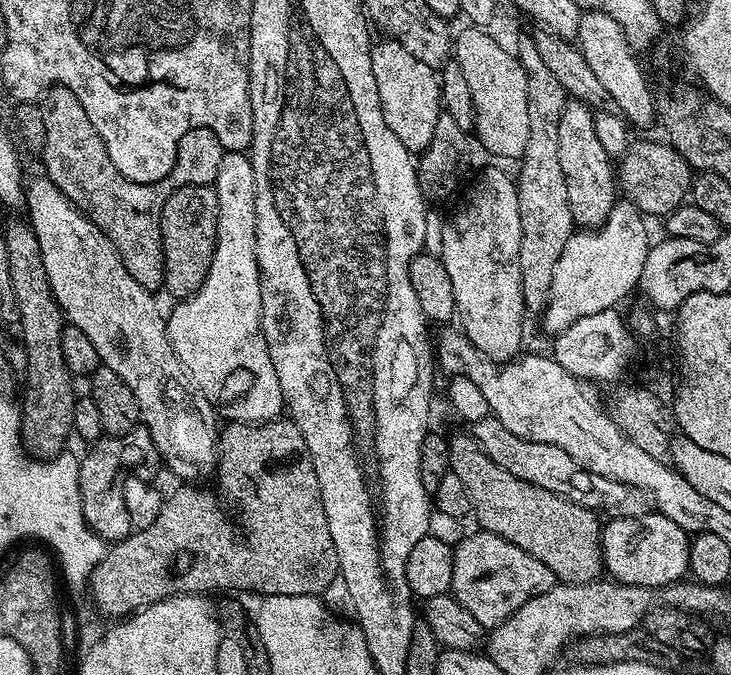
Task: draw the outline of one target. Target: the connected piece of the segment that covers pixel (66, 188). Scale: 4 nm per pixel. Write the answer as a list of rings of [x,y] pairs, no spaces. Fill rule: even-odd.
[[[49,88],[39,101],[46,138],[42,155],[43,171],[48,179],[62,190],[76,209],[88,217],[102,234],[116,247],[130,278],[145,290],[155,293],[164,288],[164,239],[160,233],[160,211],[172,192],[195,184],[215,185],[218,166],[222,166],[225,148],[210,130],[195,128],[186,130],[178,142],[176,165],[172,173],[157,184],[136,184],[110,162],[102,138],[90,126],[82,102],[70,89]]]

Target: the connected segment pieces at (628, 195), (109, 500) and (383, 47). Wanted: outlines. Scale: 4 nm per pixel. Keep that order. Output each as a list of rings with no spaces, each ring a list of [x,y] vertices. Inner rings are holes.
[[[636,140],[629,143],[624,156],[619,157],[615,169],[619,191],[623,199],[632,203],[645,217],[669,216],[675,208],[689,199],[694,170],[667,142],[659,144],[656,140]]]
[[[143,426],[133,428],[124,436],[113,436],[109,440],[97,439],[89,448],[92,449],[85,456],[79,457],[78,482],[84,520],[93,533],[106,542],[125,540],[134,531],[134,520],[130,515],[129,505],[128,508],[124,505],[124,496],[120,493],[120,472],[126,471],[127,468],[152,468],[161,463],[161,458],[150,434]]]
[[[380,38],[373,43],[370,54],[370,66],[374,66],[374,82],[378,82],[378,102],[382,106],[382,118],[386,118],[386,126],[398,134],[402,146],[413,154],[425,152],[430,146],[430,138],[434,138],[434,126],[438,126],[438,118],[442,114],[440,103],[440,78],[437,69],[426,66],[426,62],[418,62],[406,46],[391,38]]]

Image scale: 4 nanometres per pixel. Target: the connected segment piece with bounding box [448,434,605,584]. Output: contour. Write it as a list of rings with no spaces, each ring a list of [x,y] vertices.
[[[470,434],[451,437],[448,440],[450,450],[450,470],[462,478],[462,482],[468,491],[468,497],[472,503],[472,512],[481,529],[493,532],[506,542],[526,550],[538,562],[546,562],[550,570],[555,574],[557,581],[562,584],[585,584],[591,580],[601,579],[605,571],[604,559],[600,553],[600,530],[602,520],[593,509],[586,506],[578,506],[558,494],[550,494],[550,490],[542,490],[542,486],[534,486],[530,482],[522,482],[522,478],[514,478],[502,466],[498,466],[481,450],[479,442]]]

